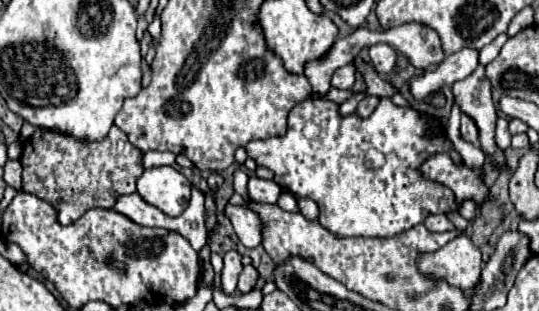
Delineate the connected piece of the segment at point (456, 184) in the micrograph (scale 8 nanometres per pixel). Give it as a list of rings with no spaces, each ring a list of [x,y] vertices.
[[[442,153],[424,161],[422,173],[432,181],[440,181],[446,187],[450,187],[456,195],[458,205],[464,199],[474,199],[478,205],[486,201],[488,189],[482,183],[482,169],[474,171],[466,165],[454,165],[452,159]]]

